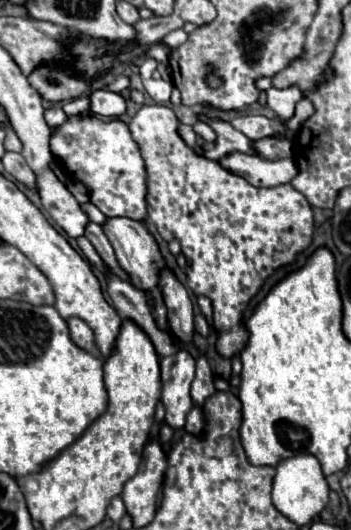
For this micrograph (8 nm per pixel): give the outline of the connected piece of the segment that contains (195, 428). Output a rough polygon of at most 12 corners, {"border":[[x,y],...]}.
{"border":[[192,408],[186,416],[188,432],[202,434],[204,416],[200,408]]}

